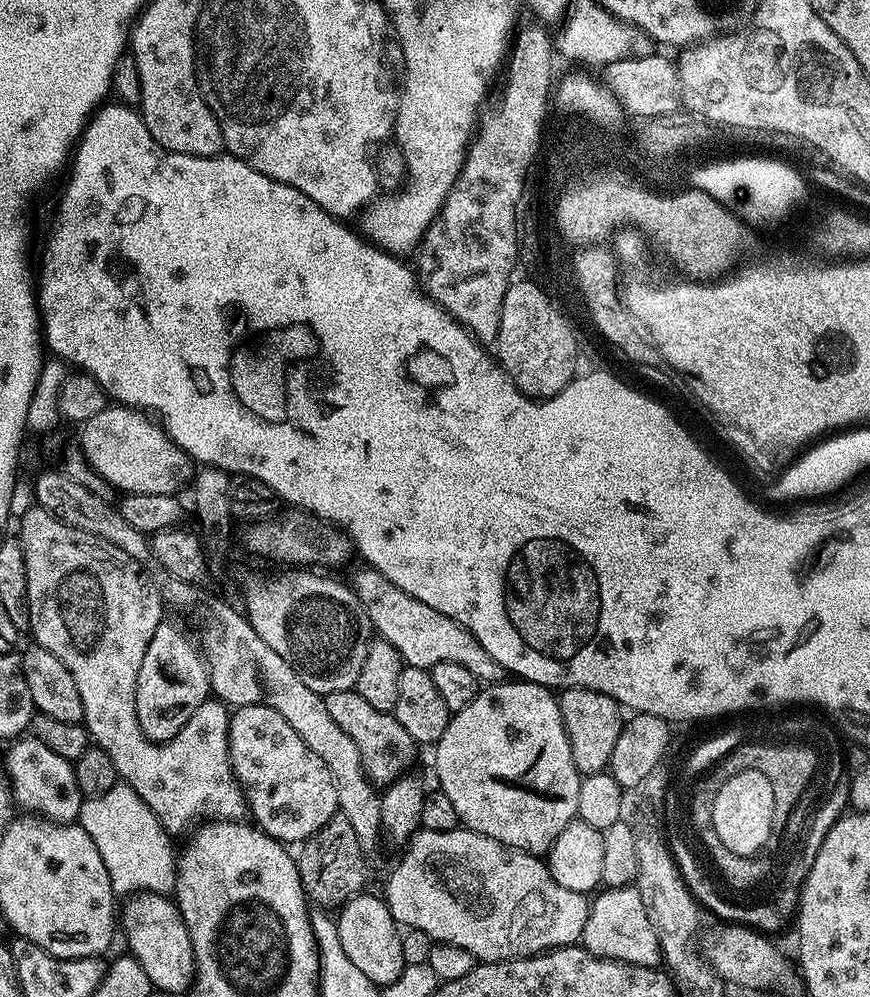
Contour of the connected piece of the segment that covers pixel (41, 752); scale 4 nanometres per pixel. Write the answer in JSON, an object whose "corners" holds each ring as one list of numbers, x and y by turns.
{"corners":[[31,734,17,739,13,744,16,745,8,752,6,771,11,780,15,803,21,809,35,810,41,817,50,820,75,821,80,815,82,793,76,781,73,761,54,754,54,750,50,750,50,746,46,746]]}

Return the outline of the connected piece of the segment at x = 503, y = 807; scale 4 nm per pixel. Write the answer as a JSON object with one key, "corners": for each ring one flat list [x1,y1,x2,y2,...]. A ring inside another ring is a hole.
{"corners":[[496,682,491,686,485,687,488,688,485,692,483,689,461,712,455,713,449,719,446,726,446,734,442,734,440,741,434,745,434,752,436,752,436,776,440,779,438,788,439,791,446,794,446,798,450,798,450,803,453,804,454,810,458,810,458,818,463,827,474,832,480,832,483,836,494,838,500,844,505,844,507,848,515,848,518,852,544,854,551,848,552,843,564,833,566,826,577,819,578,790,580,789,582,777,576,771,574,758,570,754,570,742,564,729,557,697,542,684,533,684,531,682,504,683]]}

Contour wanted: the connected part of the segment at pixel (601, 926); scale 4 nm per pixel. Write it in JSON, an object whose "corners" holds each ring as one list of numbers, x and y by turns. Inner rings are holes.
{"corners":[[634,886,607,887,599,891,591,899,586,926,580,940,587,951,599,958,627,963,643,963,645,956,659,953,659,935,645,909,639,889]]}

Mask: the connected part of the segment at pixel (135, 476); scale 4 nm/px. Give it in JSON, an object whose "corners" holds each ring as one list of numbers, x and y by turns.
{"corners":[[105,406,101,412,94,414,86,421,83,421,82,428,84,428,84,433,78,437,78,443,83,451,84,458,87,464,96,473,97,477,101,481,106,480,110,484,114,484,118,488,122,488,122,492,126,494,150,494,151,496,170,496,179,493,180,487,184,483,191,481,194,476,194,464,190,459,188,453,184,452,174,441,168,438,168,433,164,431,163,427,151,415,145,414,143,411,137,410,135,408,129,408,127,406]]}

